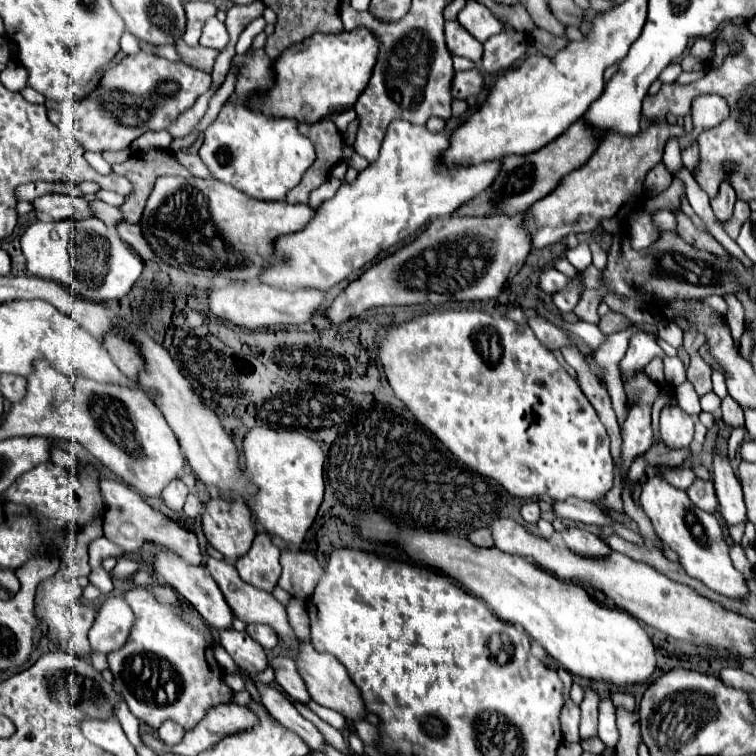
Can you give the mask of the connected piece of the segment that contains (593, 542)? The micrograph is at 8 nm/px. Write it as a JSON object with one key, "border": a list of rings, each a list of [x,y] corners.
{"border":[[[567,527],[565,531],[561,531],[561,537],[571,551],[581,553],[585,557],[607,557],[611,553],[611,549],[597,535],[585,529]]]}

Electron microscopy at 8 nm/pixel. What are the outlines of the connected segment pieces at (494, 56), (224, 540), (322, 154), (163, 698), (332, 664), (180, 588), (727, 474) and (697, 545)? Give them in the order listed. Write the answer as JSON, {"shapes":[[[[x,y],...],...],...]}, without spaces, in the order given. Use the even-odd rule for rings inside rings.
{"shapes":[[[[515,29],[493,35],[491,39],[485,41],[485,51],[481,59],[483,69],[487,73],[497,73],[511,67],[517,59],[525,55],[525,45],[527,45],[525,33],[519,33]]],[[[213,497],[201,515],[203,533],[207,541],[221,551],[229,561],[245,555],[255,539],[255,529],[251,529],[251,511],[239,501],[223,501]]],[[[323,119],[313,125],[301,123],[299,131],[313,141],[317,151],[317,161],[305,173],[303,181],[291,193],[287,193],[285,197],[287,203],[309,203],[309,193],[329,177],[331,167],[341,159],[341,133],[337,131],[333,121]]],[[[145,587],[129,589],[123,593],[123,599],[135,613],[135,625],[131,627],[127,643],[107,655],[107,663],[115,675],[115,689],[139,721],[159,729],[165,719],[173,719],[189,731],[203,719],[209,707],[229,703],[231,689],[225,685],[217,661],[215,671],[209,667],[209,645],[199,631],[185,625],[171,607],[161,605]],[[167,687],[175,687],[173,699],[167,695]]],[[[299,641],[299,653],[295,653],[293,659],[295,659],[297,671],[299,671],[301,679],[305,681],[307,691],[309,691],[309,695],[315,703],[319,703],[323,707],[329,707],[329,709],[335,709],[351,721],[361,719],[365,715],[365,705],[363,705],[361,695],[359,695],[359,689],[349,679],[345,667],[331,653],[321,653],[321,651],[313,649],[311,641]]],[[[161,549],[155,553],[153,557],[153,571],[155,571],[155,577],[161,579],[163,583],[171,585],[179,595],[183,595],[197,611],[199,615],[205,619],[205,623],[213,629],[229,629],[231,623],[233,623],[233,615],[231,615],[231,609],[227,605],[227,601],[223,599],[223,593],[219,591],[217,583],[213,581],[213,577],[207,573],[205,567],[195,567],[195,565],[189,565],[189,561],[185,561],[183,557],[179,557],[177,553],[171,553],[169,549]]],[[[715,455],[713,461],[713,483],[715,483],[715,493],[719,499],[719,511],[727,525],[737,525],[737,523],[747,523],[747,507],[743,501],[743,491],[741,483],[737,481],[727,457]]],[[[653,477],[643,485],[639,503],[643,503],[643,511],[649,515],[659,539],[681,557],[681,565],[689,577],[703,581],[709,589],[731,599],[747,595],[745,579],[729,559],[729,545],[725,543],[719,521],[713,513],[695,507],[683,489],[669,485],[661,477]]]]}

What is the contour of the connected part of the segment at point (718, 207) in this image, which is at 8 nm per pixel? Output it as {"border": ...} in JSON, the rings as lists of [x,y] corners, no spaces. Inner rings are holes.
{"border":[[[723,181],[719,187],[717,196],[710,200],[711,208],[721,222],[727,221],[733,215],[735,205],[735,191],[729,181]]]}

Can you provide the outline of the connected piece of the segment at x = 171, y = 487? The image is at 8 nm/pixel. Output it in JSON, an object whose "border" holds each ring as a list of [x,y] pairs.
{"border":[[[173,479],[161,493],[161,499],[163,503],[173,509],[175,513],[183,513],[183,505],[185,505],[185,499],[189,495],[189,487],[181,481],[181,479]]]}

